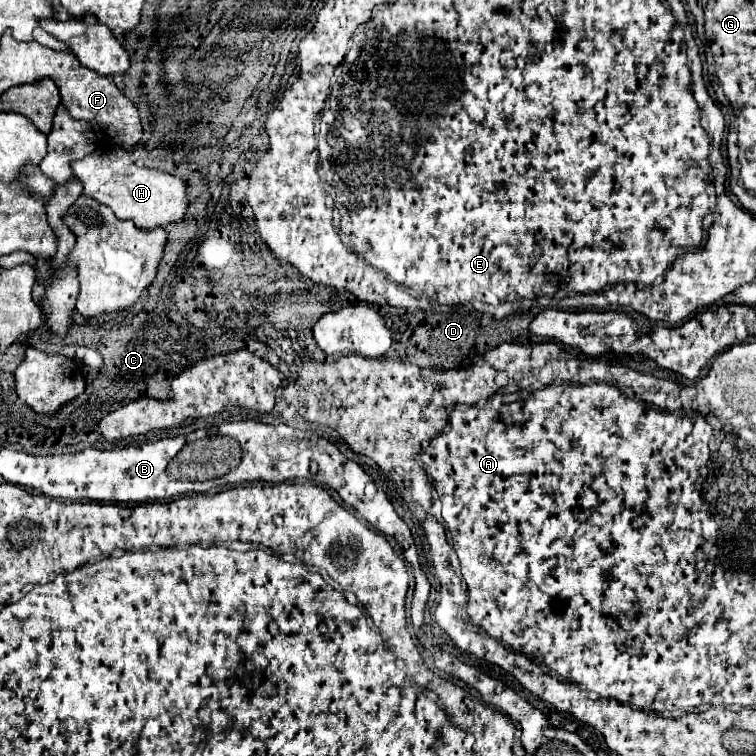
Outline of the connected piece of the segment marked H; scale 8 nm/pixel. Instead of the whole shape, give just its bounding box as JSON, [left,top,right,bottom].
[70,146,188,230]

